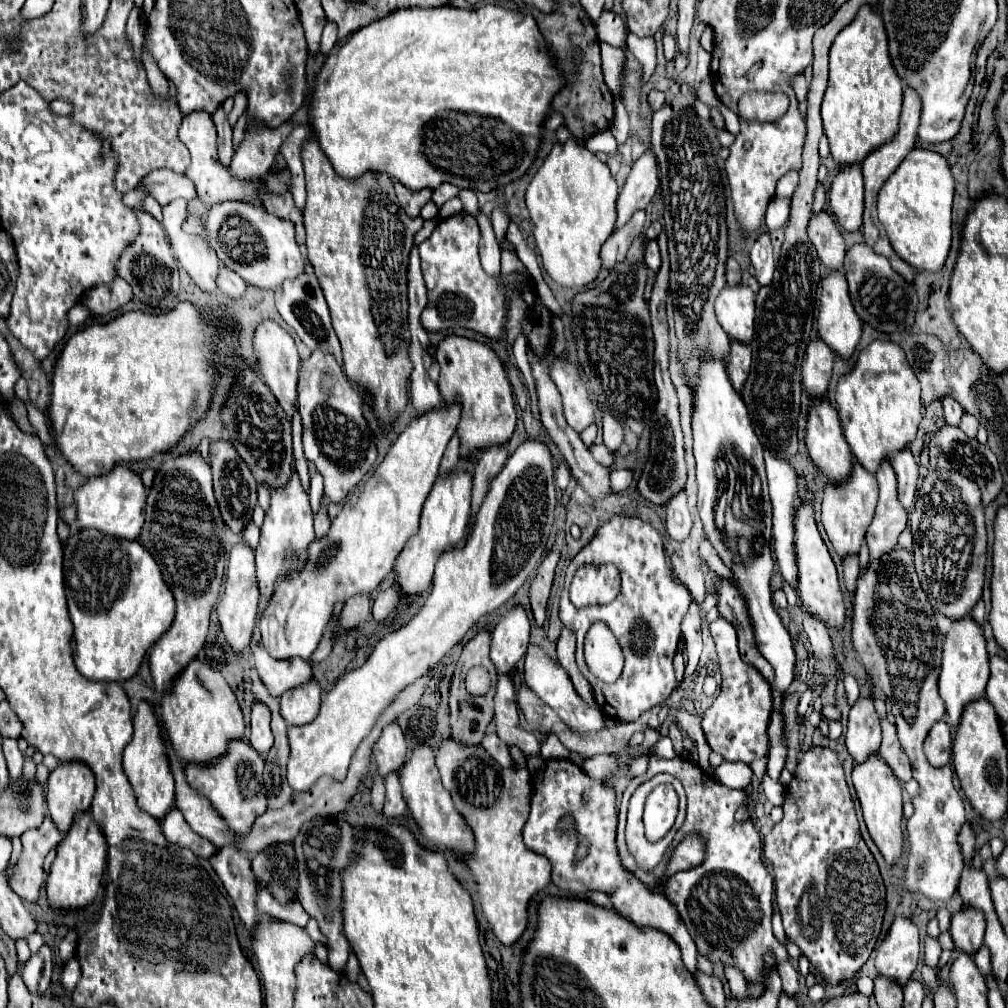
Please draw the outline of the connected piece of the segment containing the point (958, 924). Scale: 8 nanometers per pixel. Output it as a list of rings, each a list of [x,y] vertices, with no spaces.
[[[965,907],[961,913],[953,915],[951,919],[951,937],[955,947],[965,955],[975,955],[983,945],[985,933],[985,917],[979,909]]]

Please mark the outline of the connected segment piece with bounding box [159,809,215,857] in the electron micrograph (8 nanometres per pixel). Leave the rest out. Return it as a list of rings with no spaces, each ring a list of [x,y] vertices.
[[[171,809],[159,823],[161,823],[161,831],[169,843],[187,847],[199,857],[211,857],[215,853],[215,845],[209,839],[203,839],[201,835],[197,835],[189,827],[189,823],[185,821],[185,817],[179,809]]]

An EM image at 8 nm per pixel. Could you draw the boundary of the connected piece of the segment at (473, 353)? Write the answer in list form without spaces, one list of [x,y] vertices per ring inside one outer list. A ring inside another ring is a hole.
[[[449,335],[439,343],[435,359],[441,365],[441,377],[437,385],[443,401],[451,403],[459,399],[463,403],[463,413],[457,427],[457,435],[461,439],[461,457],[467,457],[473,449],[509,441],[515,431],[517,409],[513,389],[499,355],[489,345],[475,339],[455,339],[455,335]]]

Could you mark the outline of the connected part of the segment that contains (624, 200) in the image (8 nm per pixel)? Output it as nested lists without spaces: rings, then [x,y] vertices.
[[[643,153],[635,163],[633,169],[619,191],[617,197],[617,229],[623,227],[635,211],[647,209],[651,203],[655,191],[657,191],[659,179],[657,179],[657,161],[655,155]]]

